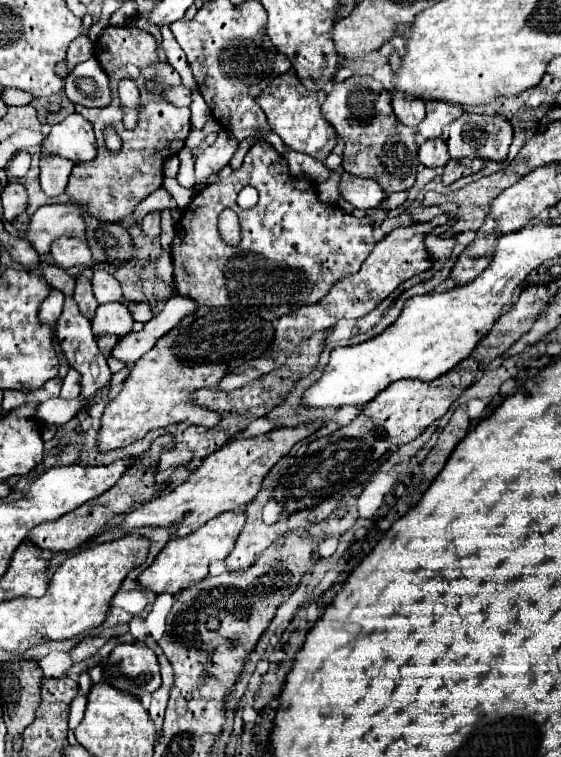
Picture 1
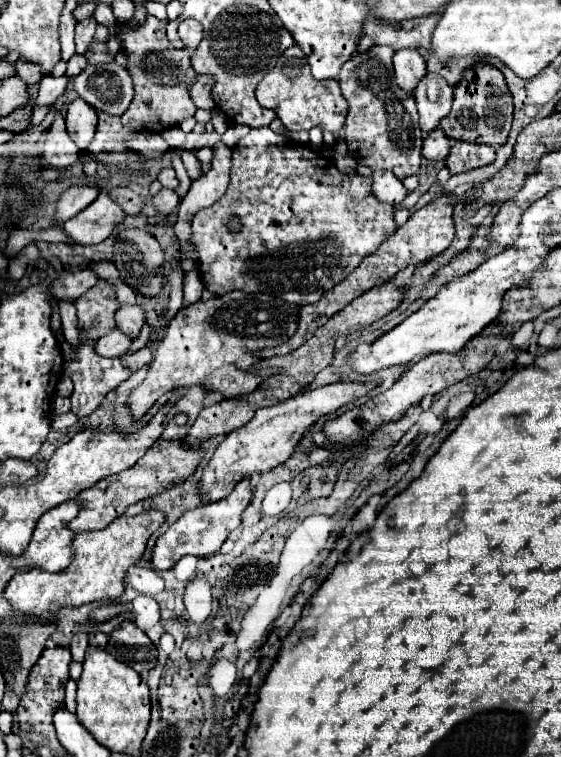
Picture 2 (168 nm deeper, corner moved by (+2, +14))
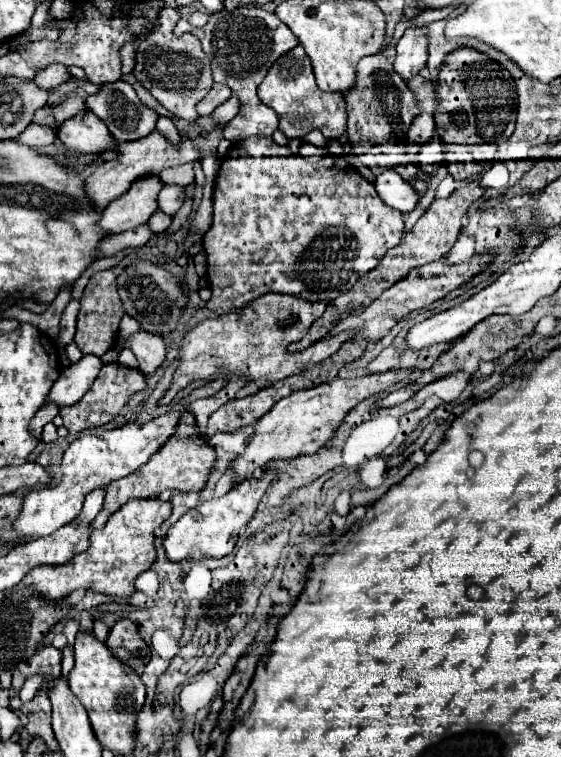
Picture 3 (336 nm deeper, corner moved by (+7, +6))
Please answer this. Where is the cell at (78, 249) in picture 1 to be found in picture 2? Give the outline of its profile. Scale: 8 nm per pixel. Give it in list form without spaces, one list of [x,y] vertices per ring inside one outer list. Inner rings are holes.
[[[107,190],[99,194],[99,198],[75,218],[63,224],[63,230],[81,246],[101,244],[111,236],[113,228],[125,220],[127,212],[109,196]]]

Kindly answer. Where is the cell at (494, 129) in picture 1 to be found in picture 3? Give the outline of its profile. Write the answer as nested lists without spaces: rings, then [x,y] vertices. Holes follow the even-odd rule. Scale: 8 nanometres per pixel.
[[[472,48],[454,50],[446,56],[438,82],[438,100],[442,100],[442,104],[438,104],[436,132],[446,144],[498,144],[512,136],[516,124],[516,94],[492,96],[494,82],[502,86],[504,82],[512,82],[510,74],[494,60]]]

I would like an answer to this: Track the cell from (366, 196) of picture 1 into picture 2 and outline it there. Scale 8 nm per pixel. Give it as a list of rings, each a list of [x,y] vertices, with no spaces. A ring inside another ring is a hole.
[[[387,170],[373,172],[373,192],[375,192],[377,200],[389,202],[393,206],[401,204],[403,198],[409,194],[409,190],[403,186],[403,182],[393,172],[387,172]]]

